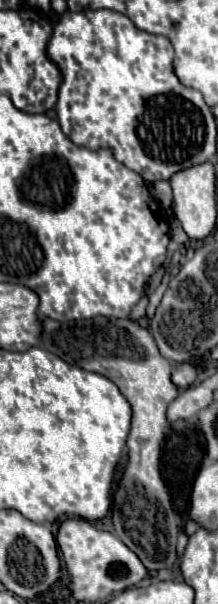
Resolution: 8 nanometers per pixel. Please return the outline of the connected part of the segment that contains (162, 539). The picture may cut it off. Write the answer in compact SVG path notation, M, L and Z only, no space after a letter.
M94 317L64 323L44 319L42 347L60 359L66 359L70 365L106 375L128 399L132 407L130 433L126 441L128 465L122 471L112 499L110 513L114 531L142 559L148 571L172 567L176 563L178 515L172 509L172 501L158 467L160 443L168 425L166 407L178 397L178 387L170 379L170 363L160 355L150 331L132 319Z

